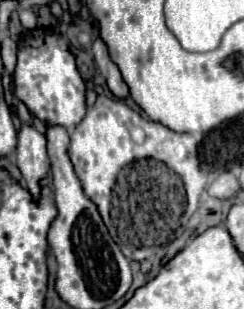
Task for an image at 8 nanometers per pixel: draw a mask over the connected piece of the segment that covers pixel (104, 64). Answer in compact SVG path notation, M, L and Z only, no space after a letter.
M100 38L94 40L94 44L92 44L92 54L94 54L94 62L96 62L100 74L106 78L108 88L112 90L112 94L118 96L118 98L126 98L126 96L128 96L128 86L126 86L126 82L122 80L122 74L120 74L118 66L112 62L106 44L104 44Z

